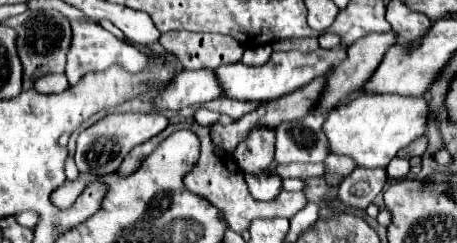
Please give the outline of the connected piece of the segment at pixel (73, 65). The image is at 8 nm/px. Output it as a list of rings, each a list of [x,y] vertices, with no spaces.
[[[71,20],[71,44],[69,44],[69,52],[67,52],[67,66],[65,66],[65,74],[67,80],[71,84],[79,82],[81,76],[91,74],[91,72],[103,72],[113,64],[123,66],[129,72],[137,72],[139,68],[143,68],[147,64],[145,54],[135,48],[133,44],[125,42],[125,40],[117,40],[113,34],[109,34],[101,24],[91,22],[91,20]]]

